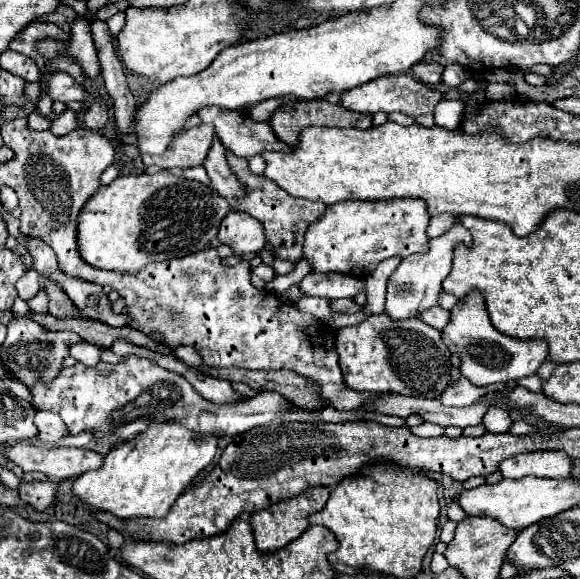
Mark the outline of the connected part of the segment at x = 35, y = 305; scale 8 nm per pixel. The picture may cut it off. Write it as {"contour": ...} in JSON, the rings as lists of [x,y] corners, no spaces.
{"contour":[[[40,289],[40,293],[32,301],[28,301],[28,305],[34,313],[46,313],[48,311],[48,299],[46,299],[44,289]]]}

